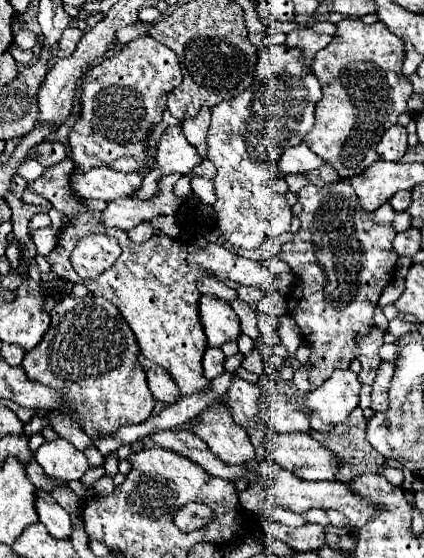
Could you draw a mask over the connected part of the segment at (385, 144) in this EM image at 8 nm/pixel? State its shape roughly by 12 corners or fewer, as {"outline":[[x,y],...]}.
{"outline":[[394,124],[376,152],[382,160],[400,160],[408,148],[406,128]]}

